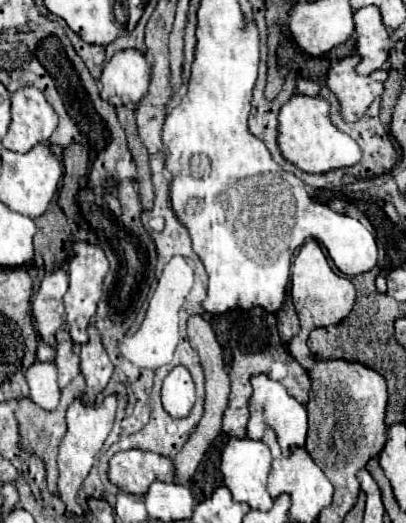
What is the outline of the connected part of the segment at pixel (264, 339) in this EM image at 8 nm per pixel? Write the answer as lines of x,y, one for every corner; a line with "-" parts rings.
262,307
250,309
246,311
234,325
230,331
230,341
232,341
232,367
230,367
230,383
232,383
232,391
230,391
230,401
228,401
228,409
224,411
222,417
222,431
228,433
230,437
242,439
246,437
246,423
248,423
248,405
246,401
250,399
252,387
250,387
250,377
252,375
268,375
272,379
278,379
288,393
300,401
306,403
308,401
308,391
310,391
310,377
308,373
296,363
294,357
290,357
284,347
282,341
278,337
278,329
276,329
276,317
274,313
264,311

